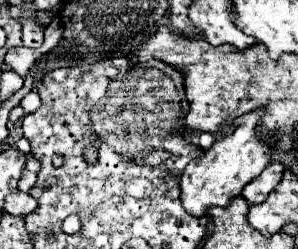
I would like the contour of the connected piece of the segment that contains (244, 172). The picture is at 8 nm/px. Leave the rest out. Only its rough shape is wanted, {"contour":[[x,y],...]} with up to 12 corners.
{"contour":[[259,108],[217,134],[181,176],[181,202],[205,216],[229,206],[271,162]]}

